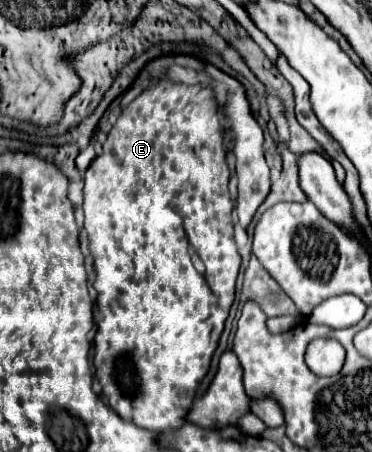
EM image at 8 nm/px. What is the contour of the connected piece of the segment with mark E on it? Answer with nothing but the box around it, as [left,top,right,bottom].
[84,82,240,432]

